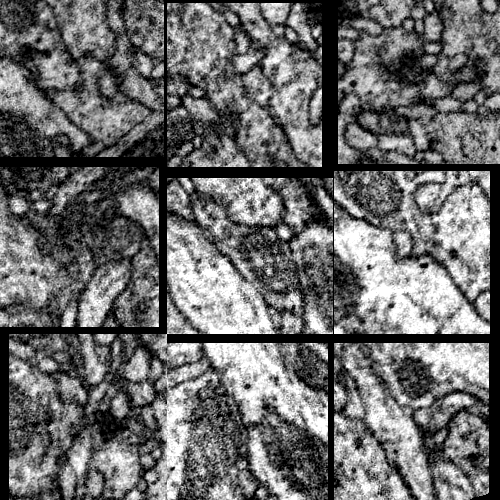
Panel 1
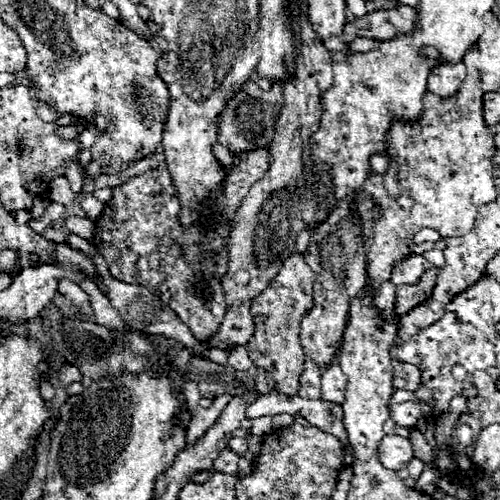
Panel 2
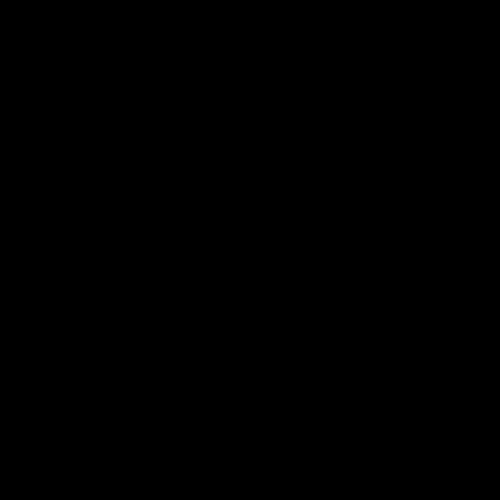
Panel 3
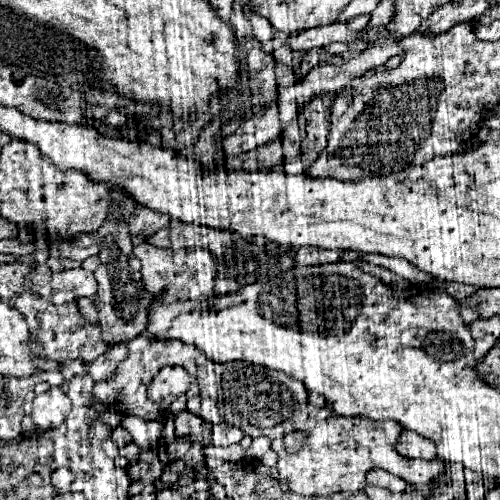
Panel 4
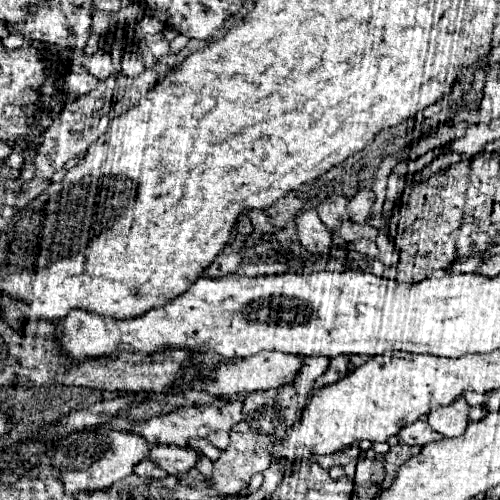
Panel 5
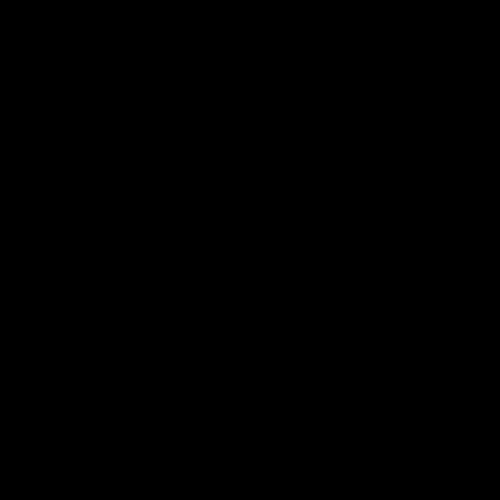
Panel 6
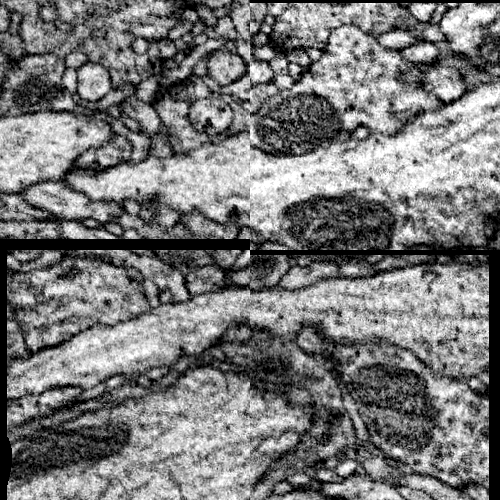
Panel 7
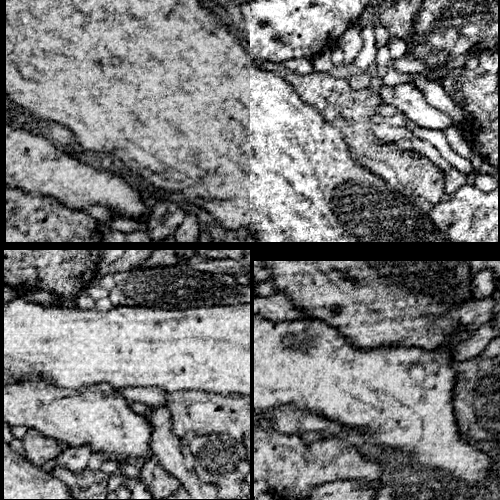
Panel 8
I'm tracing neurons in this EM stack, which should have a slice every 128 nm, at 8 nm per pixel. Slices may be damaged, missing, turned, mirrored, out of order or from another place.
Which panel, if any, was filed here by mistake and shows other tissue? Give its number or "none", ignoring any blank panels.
none

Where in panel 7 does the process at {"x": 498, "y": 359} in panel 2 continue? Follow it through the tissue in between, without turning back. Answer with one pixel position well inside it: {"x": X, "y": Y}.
{"x": 209, "y": 115}

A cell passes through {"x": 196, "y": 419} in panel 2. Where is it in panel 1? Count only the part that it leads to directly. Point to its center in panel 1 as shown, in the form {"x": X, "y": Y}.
{"x": 107, "y": 86}

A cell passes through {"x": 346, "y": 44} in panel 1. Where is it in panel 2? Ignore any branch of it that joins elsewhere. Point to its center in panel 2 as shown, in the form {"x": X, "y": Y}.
{"x": 405, "y": 377}

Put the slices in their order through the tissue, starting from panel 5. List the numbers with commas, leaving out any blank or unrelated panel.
5, 8, 7, 4, 1, 2

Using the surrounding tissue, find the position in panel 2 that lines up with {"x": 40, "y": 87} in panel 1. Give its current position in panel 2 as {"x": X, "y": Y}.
{"x": 140, "y": 483}

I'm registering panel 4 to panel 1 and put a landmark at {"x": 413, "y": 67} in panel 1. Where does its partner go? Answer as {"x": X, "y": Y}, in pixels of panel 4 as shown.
{"x": 170, "y": 476}

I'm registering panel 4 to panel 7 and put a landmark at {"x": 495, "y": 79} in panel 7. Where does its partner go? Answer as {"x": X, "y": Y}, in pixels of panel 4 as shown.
{"x": 452, "y": 455}

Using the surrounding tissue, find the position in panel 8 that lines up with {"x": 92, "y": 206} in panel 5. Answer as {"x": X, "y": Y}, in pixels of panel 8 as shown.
{"x": 391, "y": 232}

